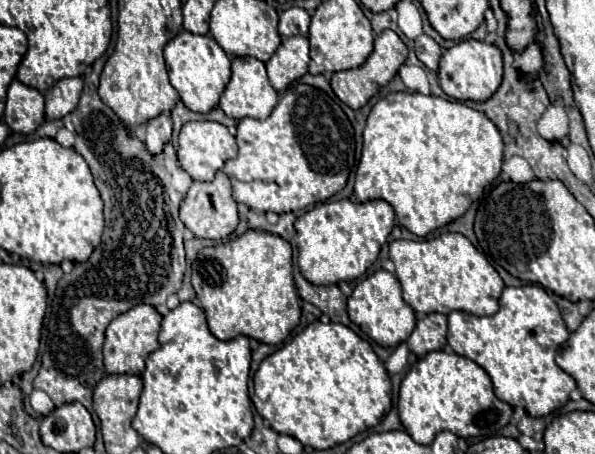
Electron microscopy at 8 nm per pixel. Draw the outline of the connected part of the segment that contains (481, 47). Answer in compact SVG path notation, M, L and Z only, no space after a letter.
M472 38L464 40L464 42L456 44L454 48L446 50L442 54L438 78L440 78L440 88L450 98L454 98L458 102L466 102L466 100L484 102L484 100L492 98L496 94L496 90L500 88L500 82L502 82L502 54L492 44L478 42L478 40L472 40Z

